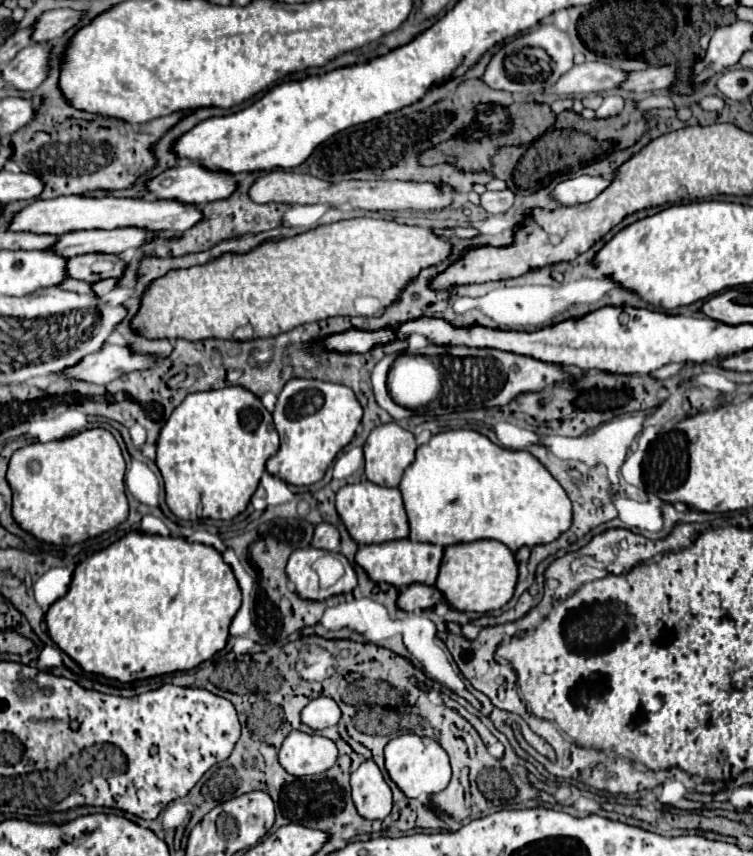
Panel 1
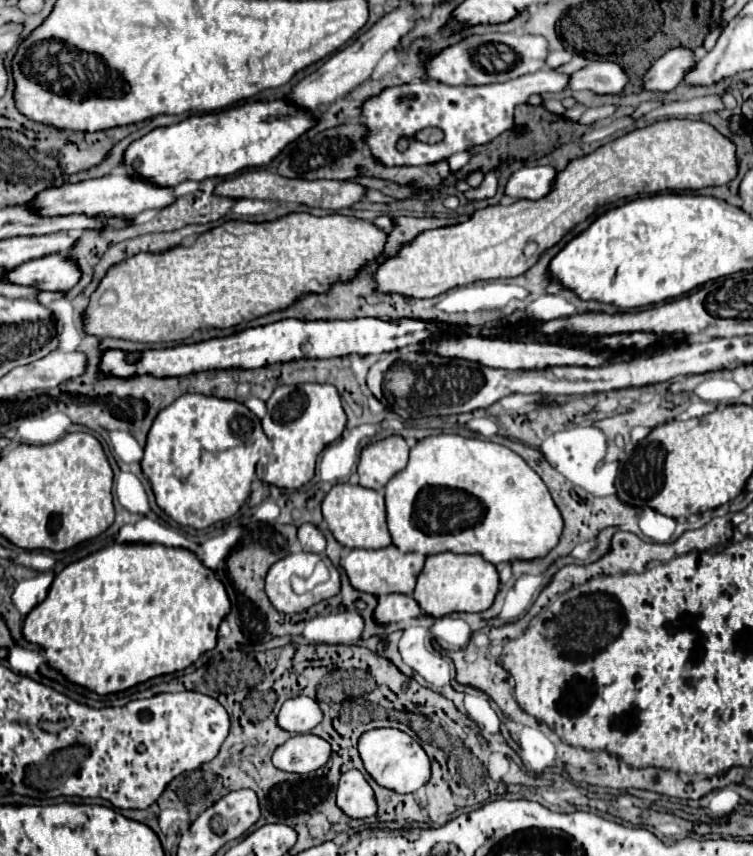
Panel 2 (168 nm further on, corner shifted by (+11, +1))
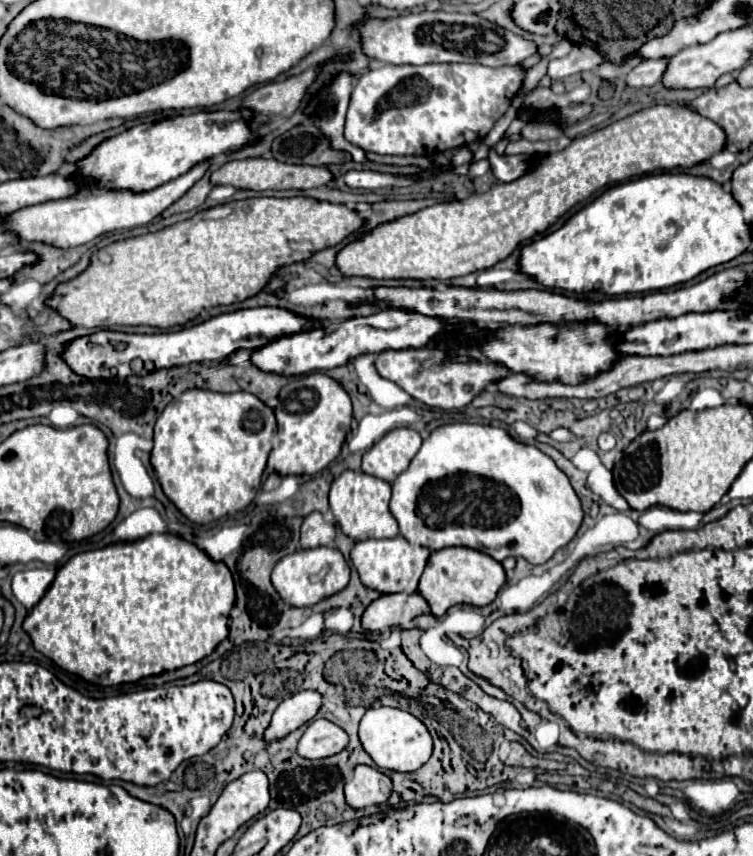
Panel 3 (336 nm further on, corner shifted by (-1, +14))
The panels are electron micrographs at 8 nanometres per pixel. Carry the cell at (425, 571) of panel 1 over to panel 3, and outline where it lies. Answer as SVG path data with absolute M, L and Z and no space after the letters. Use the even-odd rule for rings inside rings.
M401 534L395 538L385 538L385 540L361 540L355 542L351 550L351 560L361 576L361 582L367 588L373 588L381 594L391 594L391 592L415 592L419 578L423 574L423 568L429 560L429 548L425 546L415 546L409 544Z

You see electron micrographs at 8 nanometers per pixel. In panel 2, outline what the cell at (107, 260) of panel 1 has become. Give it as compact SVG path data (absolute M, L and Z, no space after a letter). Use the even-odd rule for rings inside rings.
M49 255L33 261L25 261L23 265L9 269L7 283L29 285L39 291L67 291L81 277L79 267L67 255Z

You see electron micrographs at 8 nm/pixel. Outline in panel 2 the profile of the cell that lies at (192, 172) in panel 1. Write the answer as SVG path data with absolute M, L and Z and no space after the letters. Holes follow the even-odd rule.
M115 167L107 175L97 179L87 179L81 183L63 183L53 189L45 189L45 193L37 193L27 207L41 217L57 217L57 215L73 215L85 213L87 217L107 217L107 215L125 215L135 217L147 209L161 209L175 201L175 195L167 187L155 187L143 179L131 177L125 167Z

